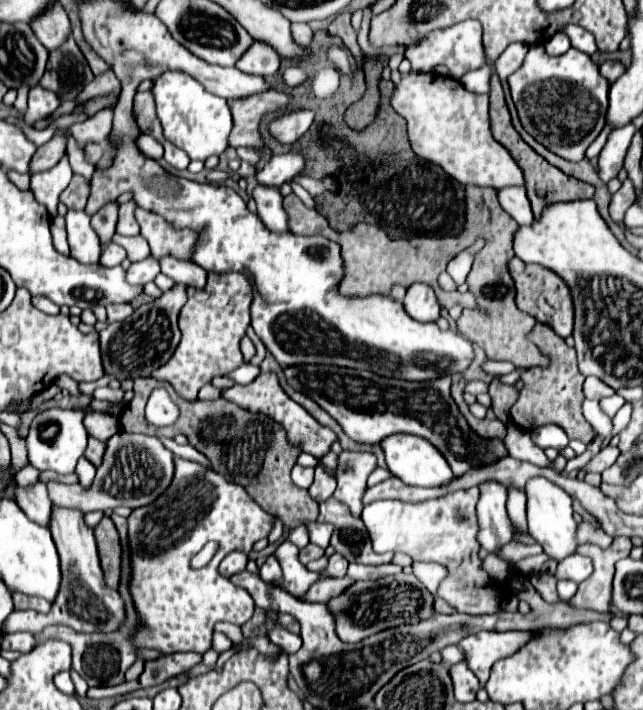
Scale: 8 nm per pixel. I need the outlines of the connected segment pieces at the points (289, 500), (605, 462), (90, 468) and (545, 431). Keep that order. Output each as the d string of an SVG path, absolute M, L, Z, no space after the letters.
M138 377L134 381L134 399L122 409L120 413L120 425L128 433L142 433L142 435L162 437L174 437L176 433L184 433L192 447L196 447L200 453L208 457L212 463L212 469L226 477L228 481L242 485L246 493L268 513L274 513L282 519L284 527L298 527L302 521L314 521L318 517L318 505L308 497L308 493L302 493L300 487L294 485L290 471L296 465L298 455L302 453L300 447L292 445L288 441L288 435L284 433L282 425L276 425L270 417L264 417L262 413L252 413L248 409L240 409L236 403L230 403L226 399L214 399L214 401L188 401L182 399L172 385L164 383L164 387L170 391L172 399L180 407L180 419L172 427L156 429L148 425L144 419L144 410L148 395L154 387L160 387L160 383L150 385L150 379L154 377Z
M604 447L588 465L586 465L586 471L598 471L602 473L604 469L608 469L610 465L614 465L614 461L618 459L618 449L616 447Z
M82 457L80 463L78 463L78 467L76 467L76 475L80 477L80 485L82 487L90 487L90 483L94 479L94 473L96 473L96 467L88 459Z
M544 425L530 433L532 441L540 448L554 448L559 453L568 446L569 438L565 431L557 425Z

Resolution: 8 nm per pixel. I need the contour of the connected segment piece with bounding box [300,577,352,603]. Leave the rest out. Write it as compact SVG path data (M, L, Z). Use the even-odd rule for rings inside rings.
M350 577L330 579L330 581L318 581L318 583L314 583L314 585L308 589L308 593L304 593L300 599L310 601L310 603L326 603L330 597L340 595L350 583L352 583Z

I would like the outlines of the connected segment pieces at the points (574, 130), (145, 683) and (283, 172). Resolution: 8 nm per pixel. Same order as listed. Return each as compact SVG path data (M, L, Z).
M532 45L522 67L508 77L512 101L518 109L518 117L524 125L524 129L540 141L544 147L548 147L552 153L568 159L568 161L580 161L588 149L588 145L598 137L602 131L602 119L606 119L608 111L608 81L600 75L598 65L592 63L592 59L578 51L570 49L560 57L548 57L544 53L544 47Z
M172 653L172 655L162 655L158 659L146 661L144 673L138 679L138 687L152 687L160 685L170 677L176 677L180 673L190 671L202 661L200 653Z
M284 153L270 159L270 163L256 173L256 179L268 187L280 187L282 183L288 183L290 179L296 179L302 175L306 167L306 157L302 153Z

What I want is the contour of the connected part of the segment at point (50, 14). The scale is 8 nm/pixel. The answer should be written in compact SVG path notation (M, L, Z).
M54 3L42 17L34 19L34 23L32 23L30 27L32 27L34 35L38 37L38 41L40 41L48 51L60 49L60 47L68 41L68 37L70 37L70 33L72 33L68 15L66 15L66 11L62 9L60 3L58 3L58 5Z

